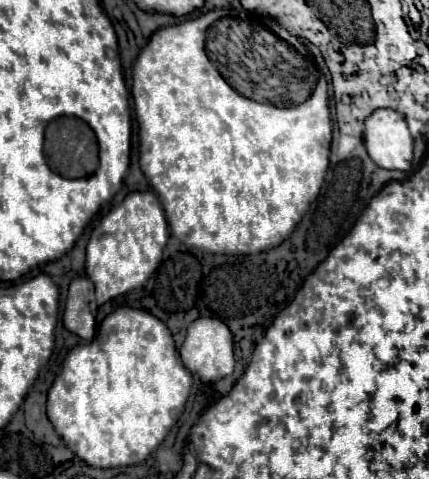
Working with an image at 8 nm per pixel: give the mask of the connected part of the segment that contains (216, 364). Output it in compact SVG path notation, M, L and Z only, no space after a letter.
M215 316L197 318L187 328L187 336L185 336L185 342L179 350L179 356L181 356L181 360L183 360L183 364L189 372L197 374L203 382L215 382L223 376L233 374L233 368L235 368L233 334L231 334L229 326L225 322L221 322L219 318L215 318Z

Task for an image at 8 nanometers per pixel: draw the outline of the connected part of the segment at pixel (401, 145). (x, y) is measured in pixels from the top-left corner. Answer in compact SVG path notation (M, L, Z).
M379 108L365 120L365 146L371 160L387 170L409 170L413 158L413 138L405 118L391 110Z

